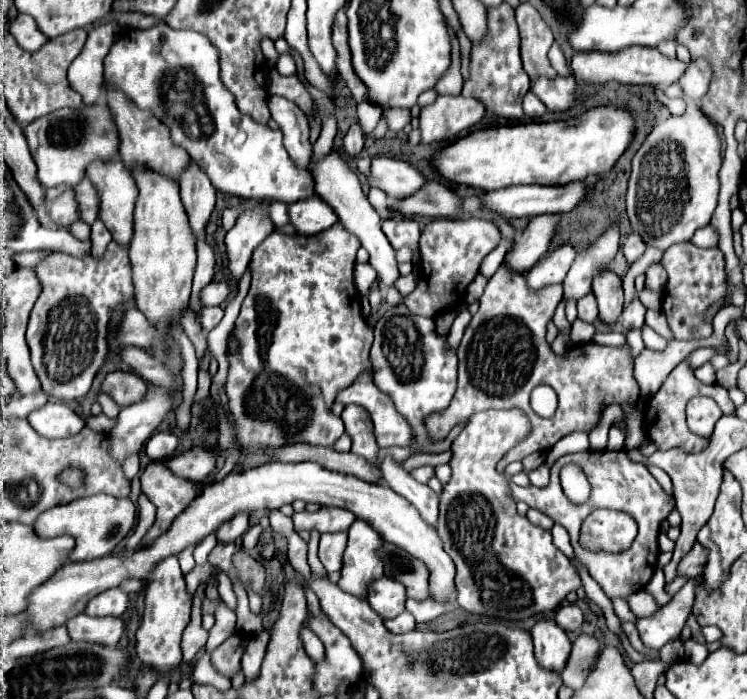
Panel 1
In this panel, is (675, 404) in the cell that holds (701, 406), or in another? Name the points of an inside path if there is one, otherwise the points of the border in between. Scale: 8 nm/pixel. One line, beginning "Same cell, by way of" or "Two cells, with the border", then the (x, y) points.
Two cells, with the border (710, 439), (703, 438), (689, 430), (686, 423), (686, 405), (694, 397), (708, 396), (713, 398), (715, 402), (718, 402), (723, 415)

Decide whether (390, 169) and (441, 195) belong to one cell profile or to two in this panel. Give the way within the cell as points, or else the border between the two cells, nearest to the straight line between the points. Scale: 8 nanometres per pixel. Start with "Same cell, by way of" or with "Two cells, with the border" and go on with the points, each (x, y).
Two cells, with the border (391, 201), (394, 199), (408, 198), (412, 195), (415, 195), (420, 189), (422, 189), (424, 185), (426, 185), (426, 182)

